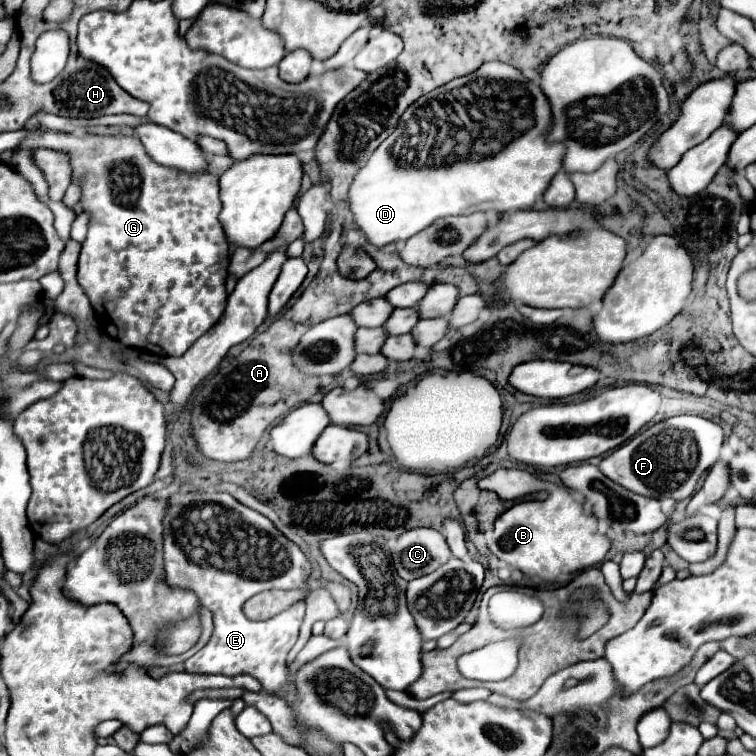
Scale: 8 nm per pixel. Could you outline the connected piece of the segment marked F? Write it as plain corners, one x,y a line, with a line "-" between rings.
675,415
651,425
617,447
599,463
599,469
611,481
639,495
655,499
673,497
679,501
693,495
697,479
719,459
721,443
723,429
719,423
701,415

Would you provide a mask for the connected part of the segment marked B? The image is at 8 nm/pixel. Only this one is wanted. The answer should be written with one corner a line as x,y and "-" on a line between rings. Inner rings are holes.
557,487
545,501
521,501
497,517
495,529
487,539
489,549
509,565
529,577
555,581
557,575
577,573
601,563
611,549
611,541
597,533
597,519
573,501
569,491
-
591,543
591,547
587,547

